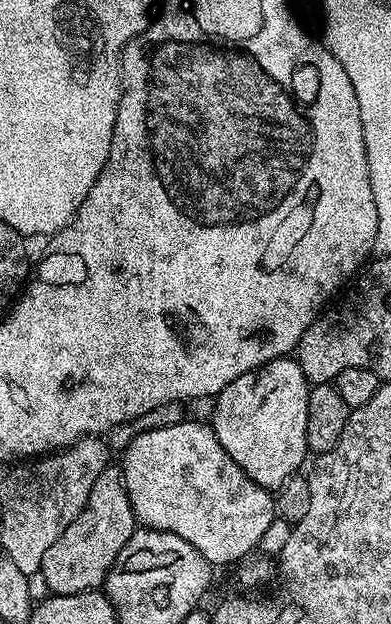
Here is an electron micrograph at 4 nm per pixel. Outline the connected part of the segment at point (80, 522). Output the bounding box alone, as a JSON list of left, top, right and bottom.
[40,467,138,595]

